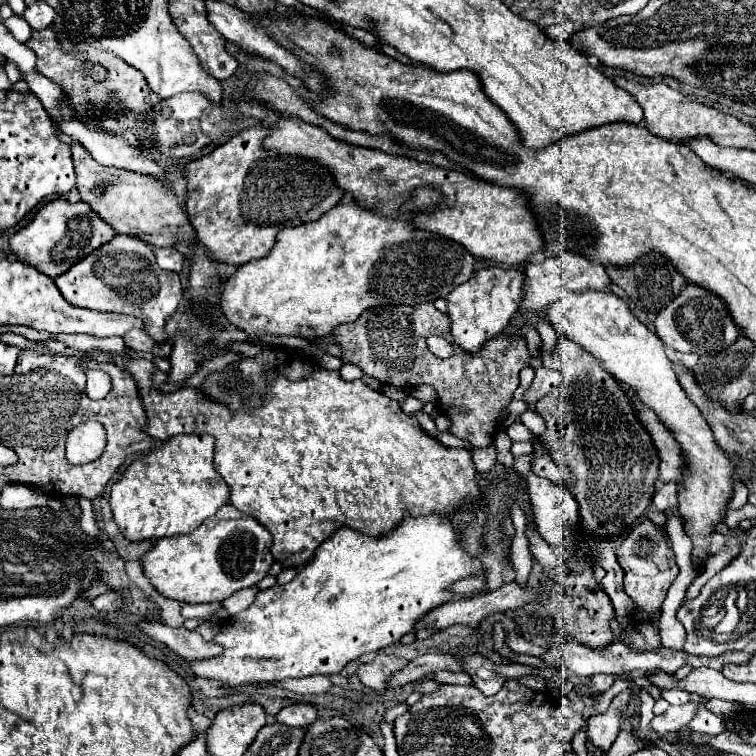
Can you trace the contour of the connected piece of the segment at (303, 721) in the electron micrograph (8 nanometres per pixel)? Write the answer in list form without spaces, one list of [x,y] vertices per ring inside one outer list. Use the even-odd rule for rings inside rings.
[[[293,703],[283,707],[275,719],[289,727],[309,727],[309,723],[317,719],[317,709],[315,705],[307,705],[307,703]]]

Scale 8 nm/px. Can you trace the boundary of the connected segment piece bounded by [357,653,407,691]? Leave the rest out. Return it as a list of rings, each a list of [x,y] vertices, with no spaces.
[[[379,653],[369,663],[359,665],[357,675],[359,675],[359,679],[361,679],[363,685],[367,685],[367,687],[371,687],[375,691],[385,691],[389,675],[393,671],[399,671],[405,665],[407,665],[407,659],[403,659],[403,657]]]

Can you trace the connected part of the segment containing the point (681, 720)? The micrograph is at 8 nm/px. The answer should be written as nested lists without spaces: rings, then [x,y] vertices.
[[[689,701],[679,707],[669,707],[663,715],[657,715],[651,721],[651,729],[659,735],[675,735],[679,729],[687,727],[695,713],[703,707],[703,701]]]

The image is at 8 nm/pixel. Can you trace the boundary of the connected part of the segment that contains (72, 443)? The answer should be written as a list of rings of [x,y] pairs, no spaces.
[[[85,421],[67,435],[67,459],[71,463],[89,463],[103,453],[105,446],[104,427],[96,421]]]

